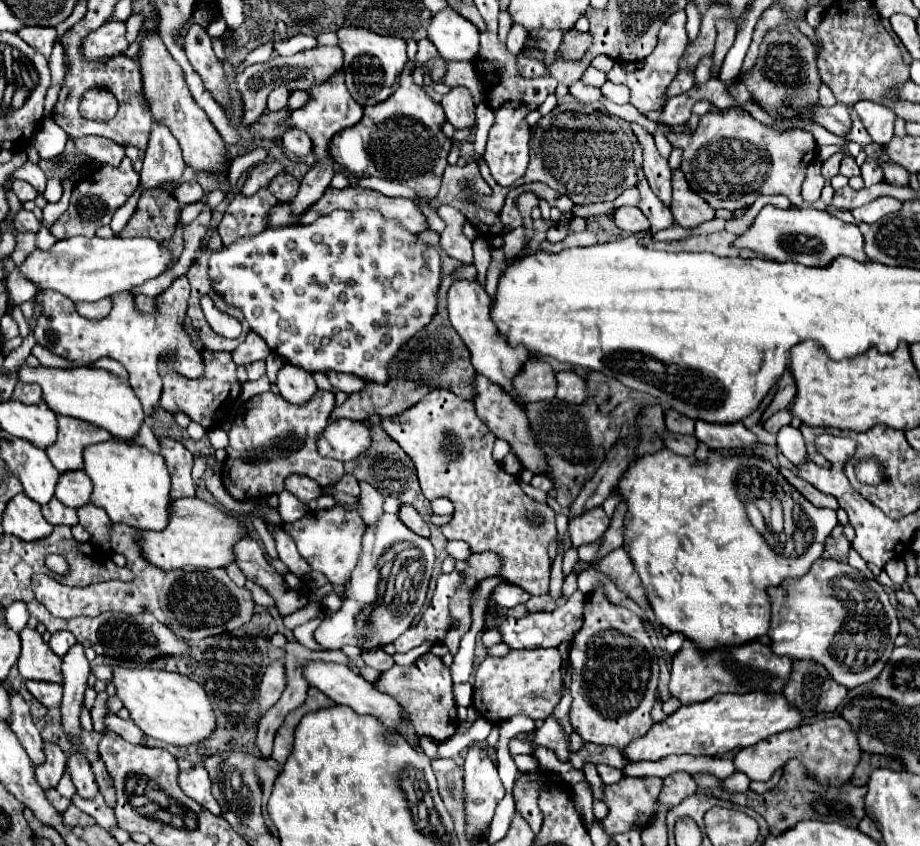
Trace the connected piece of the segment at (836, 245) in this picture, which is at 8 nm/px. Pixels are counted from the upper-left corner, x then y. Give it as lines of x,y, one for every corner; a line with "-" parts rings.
765,205
751,227
739,235
733,243
737,249
751,249
761,251
763,257
775,259
775,261
795,261
801,265
827,265
833,257
845,255
855,261
867,261
867,255
863,251
863,235
857,225
845,223
827,211
819,209
777,209
773,205

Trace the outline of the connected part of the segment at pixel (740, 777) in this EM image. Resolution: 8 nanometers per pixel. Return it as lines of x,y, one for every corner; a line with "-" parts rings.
735,771
731,777
721,781
721,791
725,791
725,793
739,793
739,791
747,791
747,789
749,789
749,779
739,771

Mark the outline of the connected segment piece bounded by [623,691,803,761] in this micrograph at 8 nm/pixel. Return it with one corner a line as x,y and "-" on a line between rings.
763,691
745,695
723,693
707,699
705,703
679,707
673,715
667,715
663,721
655,723
645,735
633,739
633,743
629,743
629,747
625,747
623,751
629,761
657,761
671,754
719,757
735,747
749,747
775,733
793,729
801,719
803,717
785,701
783,695
769,695

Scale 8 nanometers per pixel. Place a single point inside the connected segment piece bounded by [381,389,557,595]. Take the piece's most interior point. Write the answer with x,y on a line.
451,448

